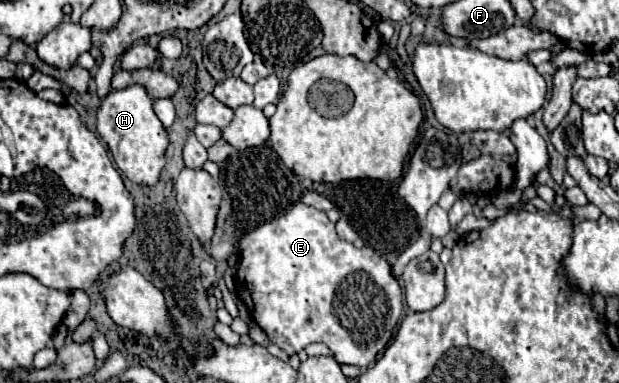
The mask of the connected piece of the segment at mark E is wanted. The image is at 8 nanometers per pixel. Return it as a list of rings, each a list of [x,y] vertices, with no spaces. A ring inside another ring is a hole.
[[[296,203],[284,215],[256,227],[240,239],[240,265],[236,273],[238,297],[246,303],[252,319],[264,329],[268,339],[284,353],[294,355],[310,343],[324,343],[330,347],[338,363],[370,367],[378,355],[384,353],[396,321],[402,315],[402,289],[392,275],[390,265],[370,247],[358,249],[338,237],[334,223],[326,213]]]

